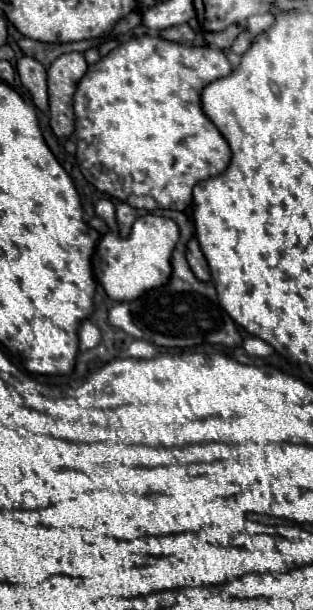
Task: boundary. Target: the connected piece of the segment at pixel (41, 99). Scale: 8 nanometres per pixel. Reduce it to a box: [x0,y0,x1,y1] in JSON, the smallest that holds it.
[16,56,48,110]

